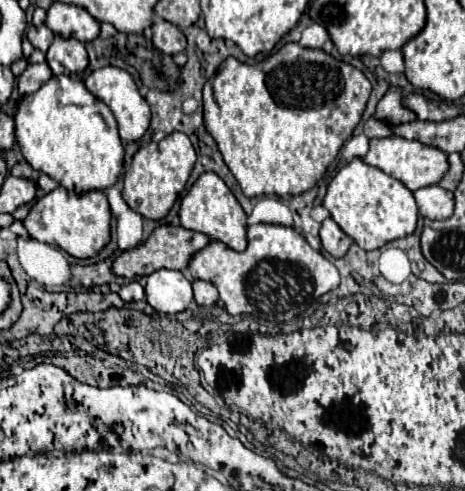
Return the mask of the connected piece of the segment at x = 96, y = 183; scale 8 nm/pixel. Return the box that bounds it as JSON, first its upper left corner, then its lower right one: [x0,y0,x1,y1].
[16,75,124,195]

